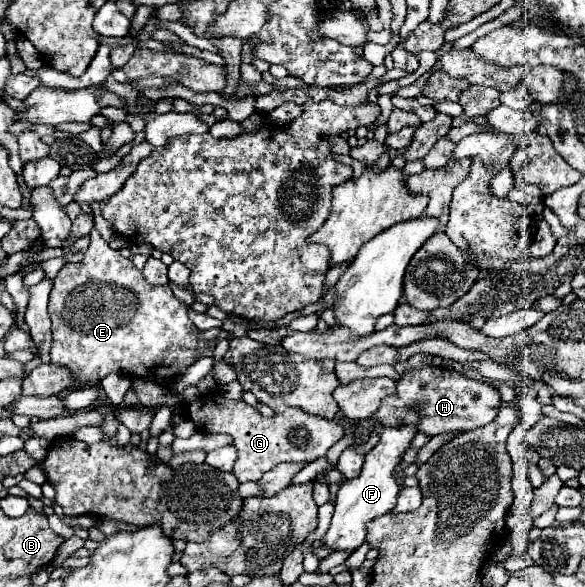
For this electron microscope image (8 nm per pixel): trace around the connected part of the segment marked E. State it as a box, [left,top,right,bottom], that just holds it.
[48,228,206,386]

